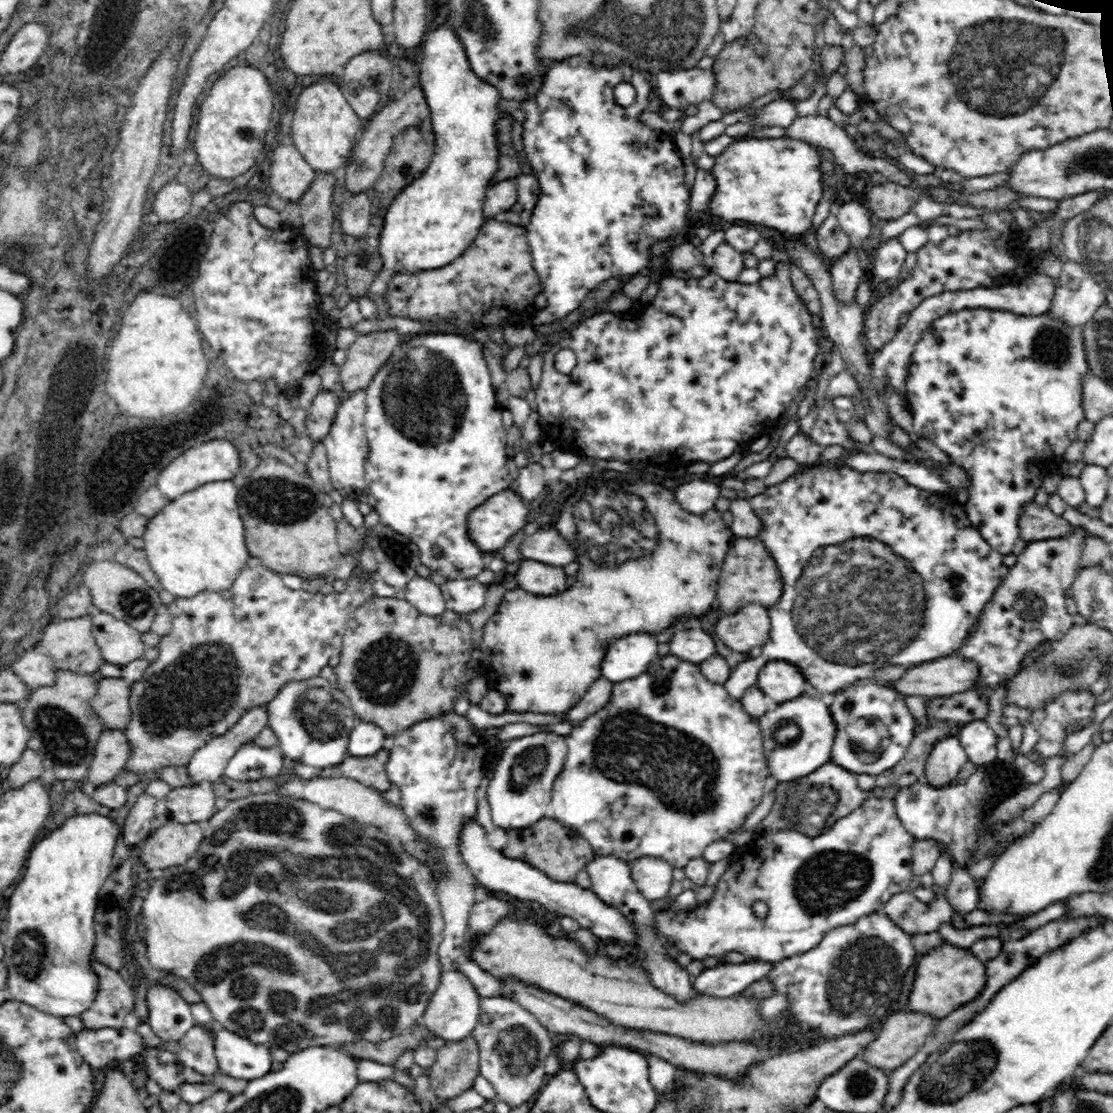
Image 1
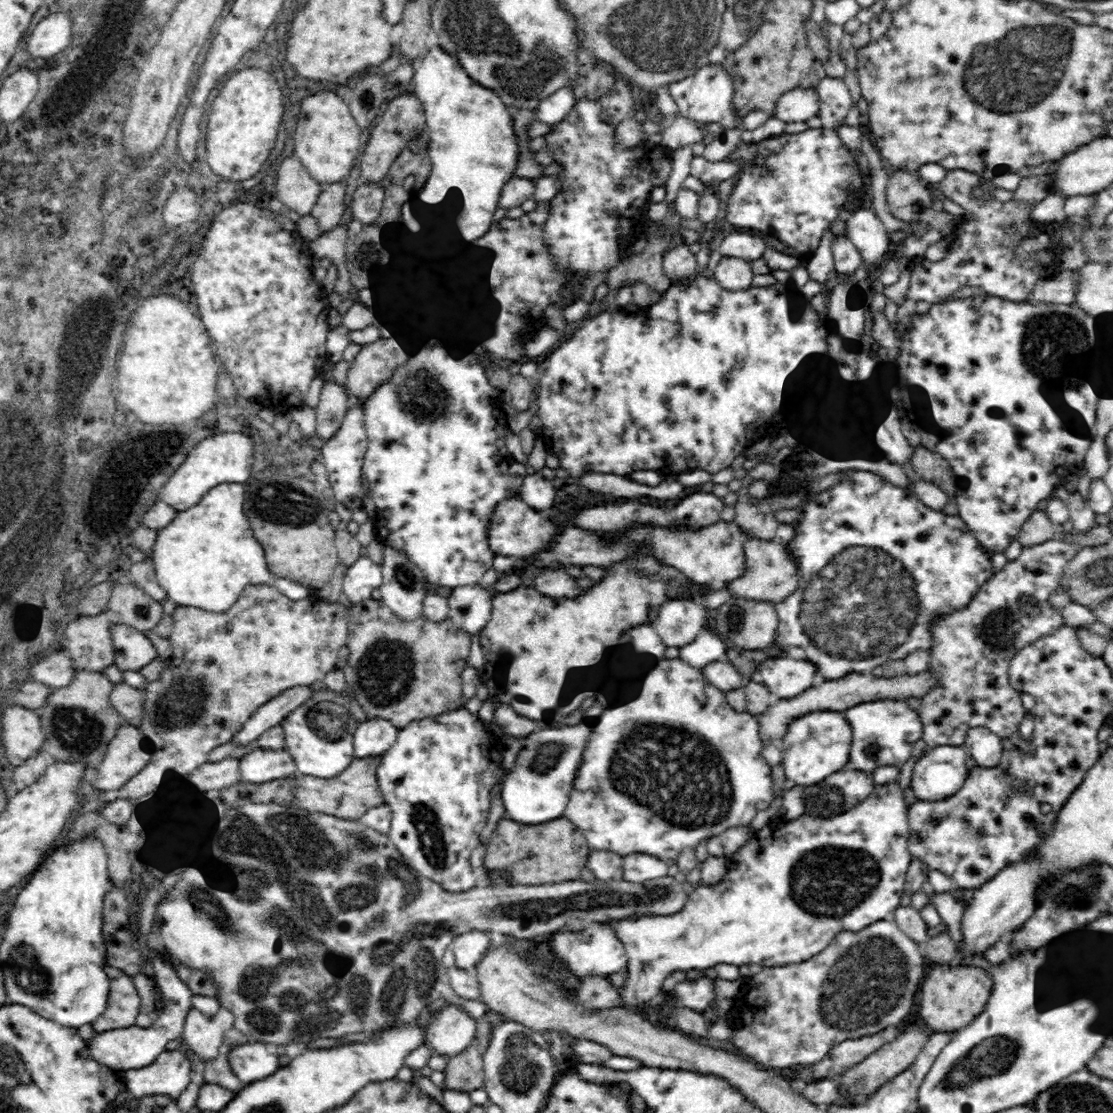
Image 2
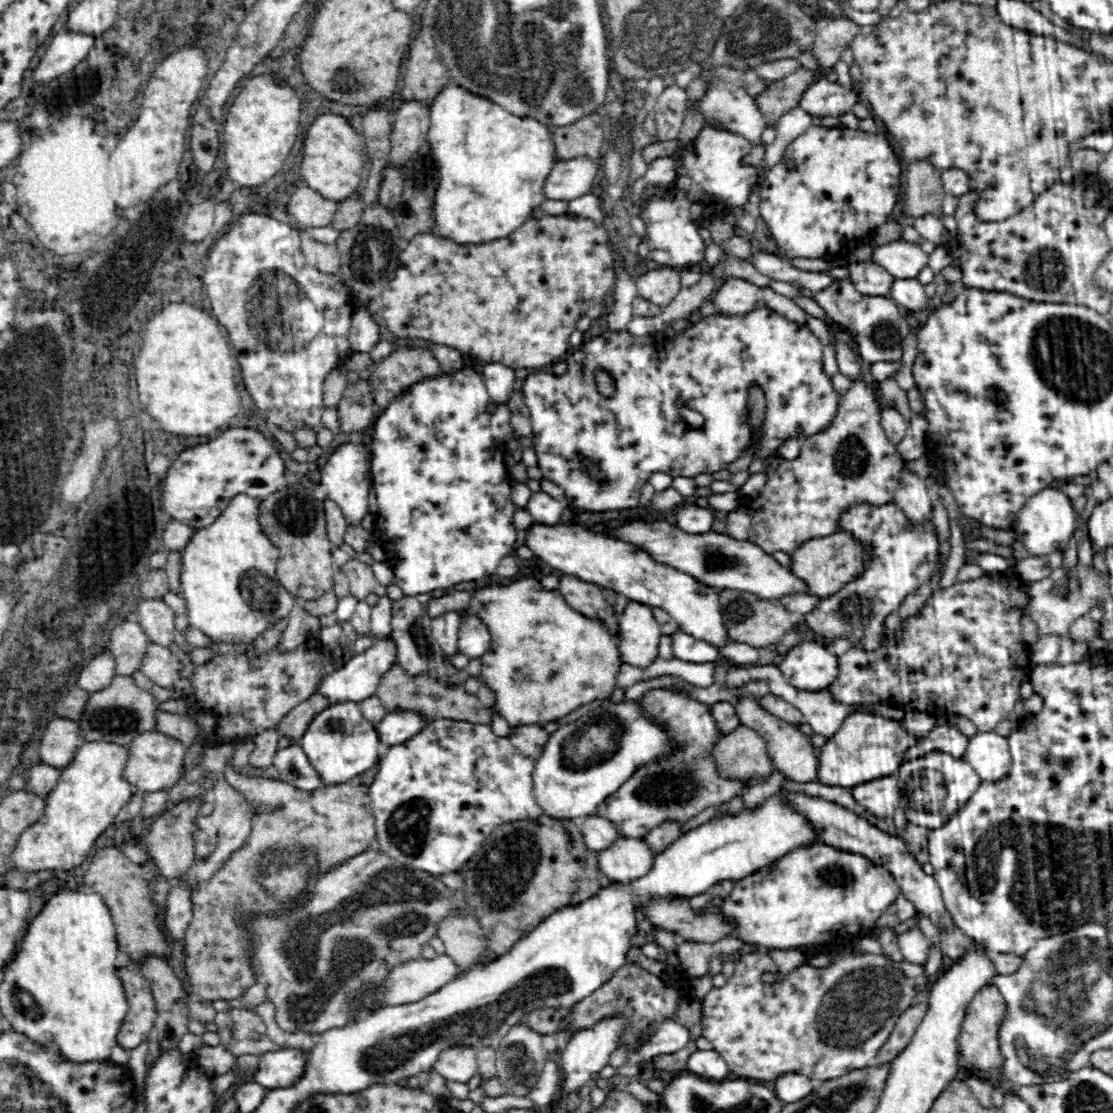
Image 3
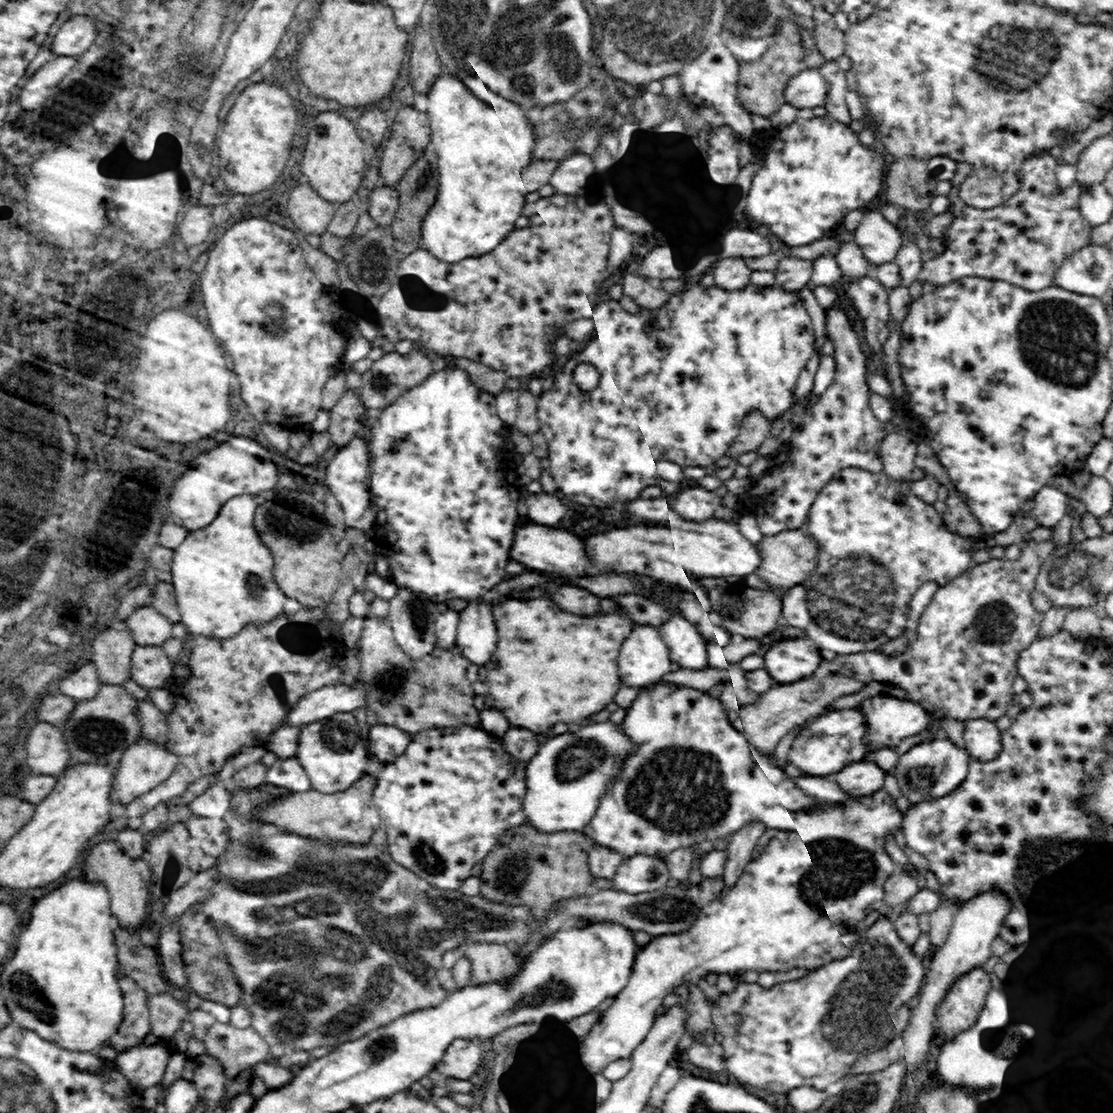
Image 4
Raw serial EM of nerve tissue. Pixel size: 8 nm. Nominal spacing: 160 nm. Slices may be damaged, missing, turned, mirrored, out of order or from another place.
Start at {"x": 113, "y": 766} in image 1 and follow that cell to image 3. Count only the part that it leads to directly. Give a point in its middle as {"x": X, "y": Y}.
{"x": 157, "y": 762}

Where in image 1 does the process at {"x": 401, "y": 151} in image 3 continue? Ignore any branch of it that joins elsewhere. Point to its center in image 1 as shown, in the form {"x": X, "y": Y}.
{"x": 366, "y": 165}

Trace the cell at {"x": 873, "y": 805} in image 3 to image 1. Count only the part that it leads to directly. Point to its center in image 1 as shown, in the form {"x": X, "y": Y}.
{"x": 813, "y": 803}

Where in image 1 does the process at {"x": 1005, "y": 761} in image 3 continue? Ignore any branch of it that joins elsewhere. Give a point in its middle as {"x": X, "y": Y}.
{"x": 980, "y": 743}

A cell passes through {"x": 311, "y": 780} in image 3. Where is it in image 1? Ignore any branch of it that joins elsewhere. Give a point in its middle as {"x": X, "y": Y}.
{"x": 254, "y": 763}

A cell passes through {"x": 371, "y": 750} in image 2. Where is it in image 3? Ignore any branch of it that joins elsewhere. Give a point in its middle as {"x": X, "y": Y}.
{"x": 397, "y": 727}

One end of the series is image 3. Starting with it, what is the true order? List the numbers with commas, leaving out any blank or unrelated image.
3, 4, 2, 1

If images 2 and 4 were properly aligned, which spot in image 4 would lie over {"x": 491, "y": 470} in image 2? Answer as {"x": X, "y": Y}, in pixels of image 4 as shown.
{"x": 496, "y": 481}

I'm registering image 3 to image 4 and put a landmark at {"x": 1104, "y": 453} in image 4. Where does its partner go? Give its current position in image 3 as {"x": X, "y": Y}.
{"x": 1109, "y": 464}

